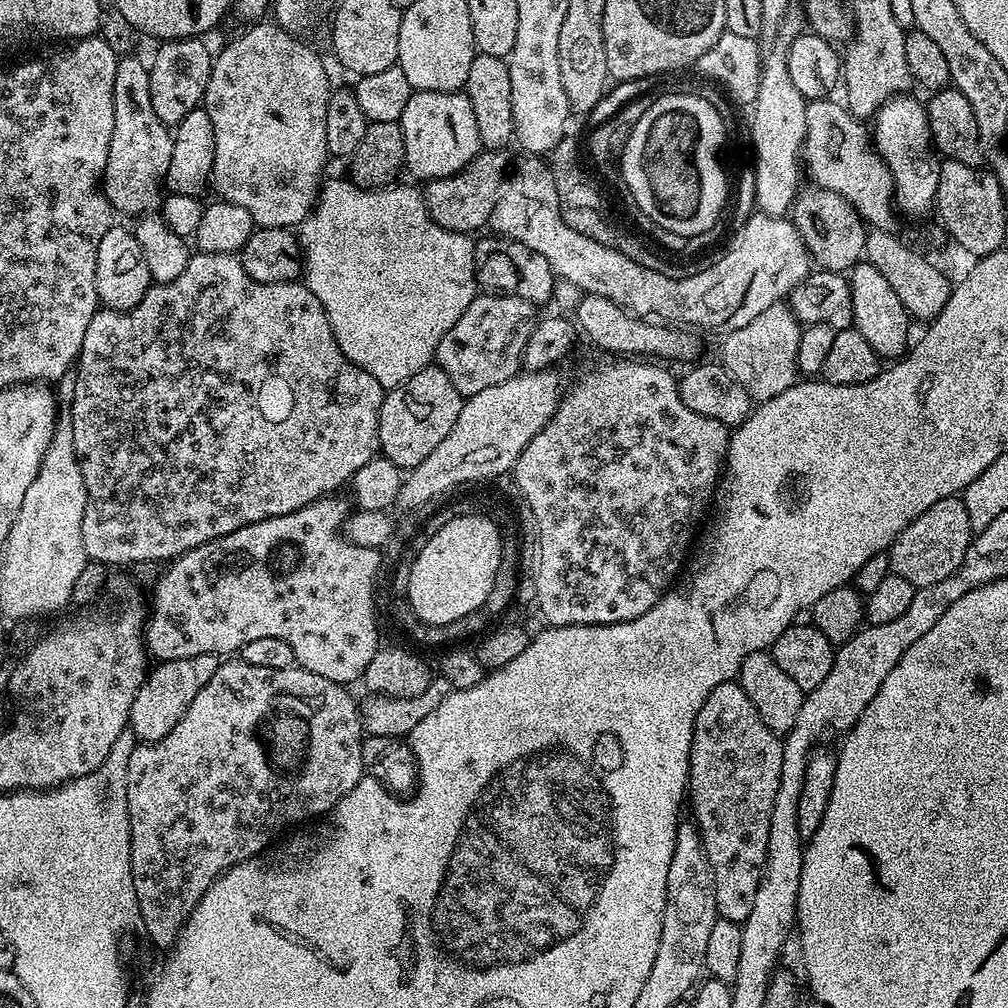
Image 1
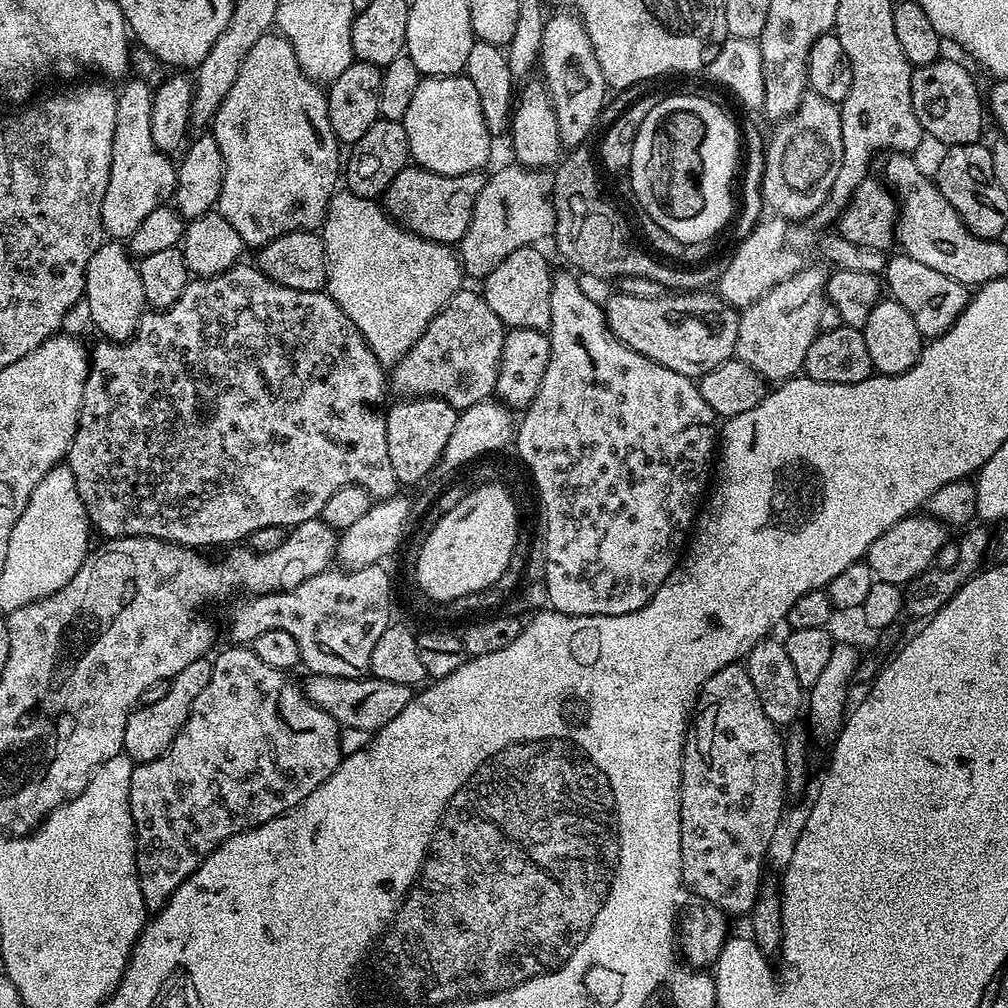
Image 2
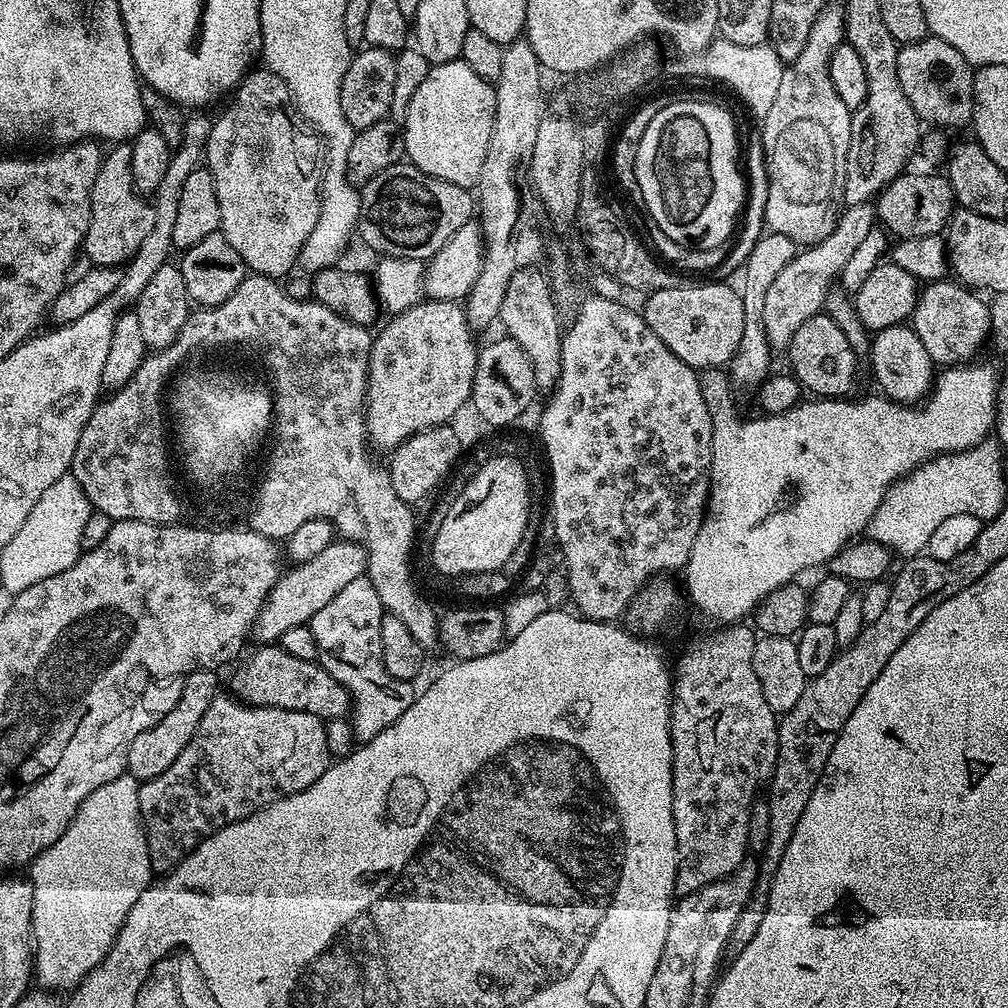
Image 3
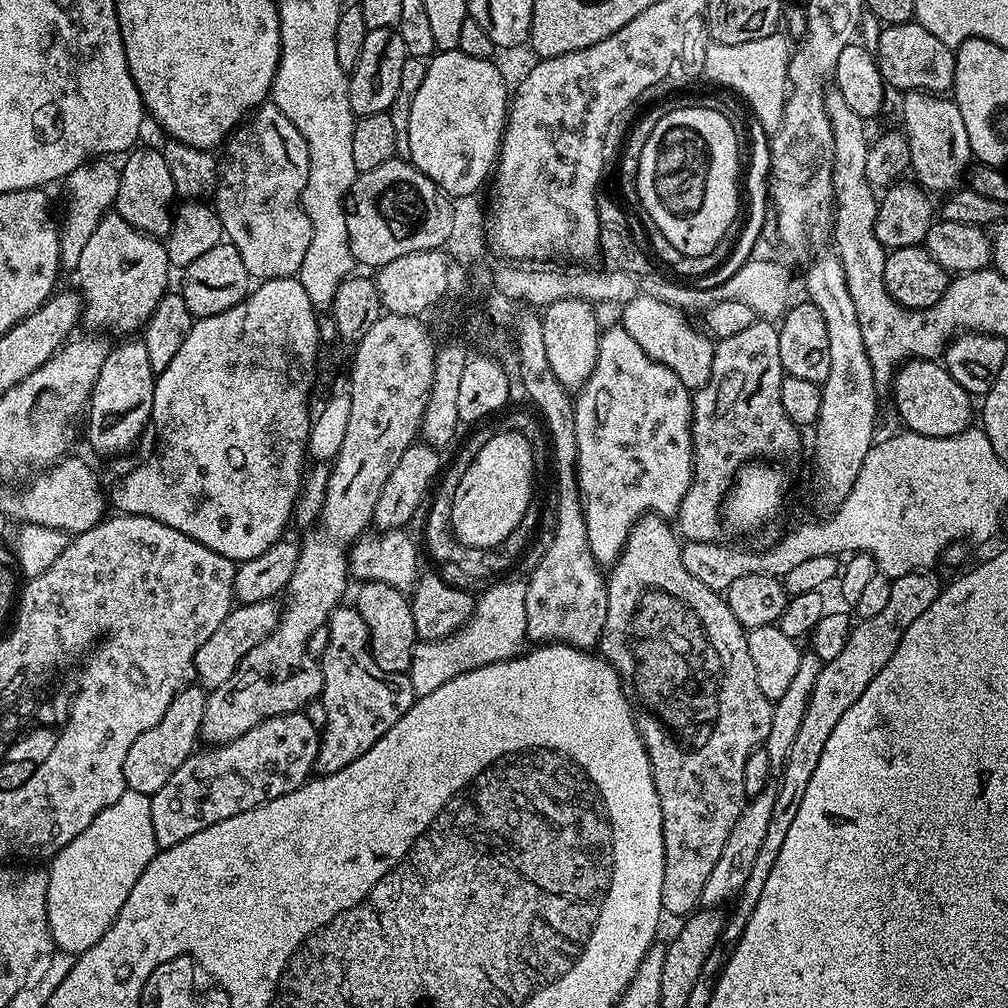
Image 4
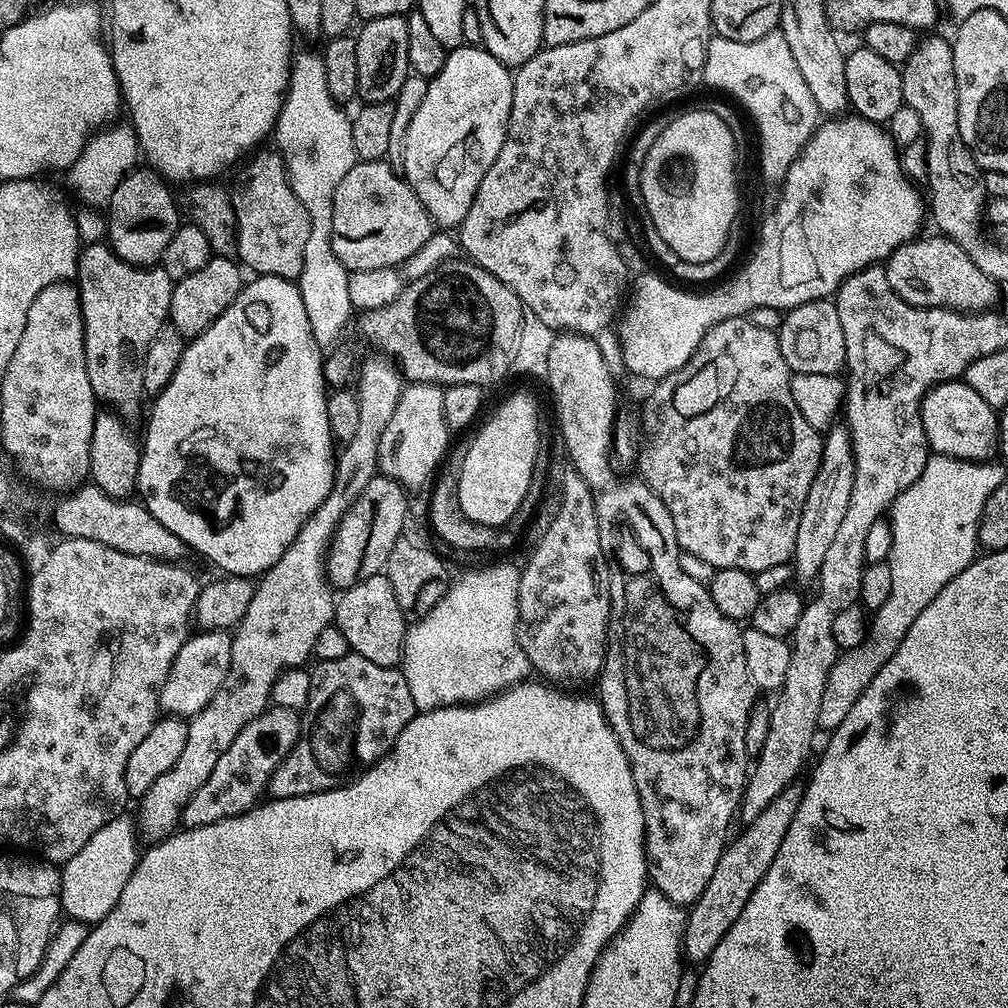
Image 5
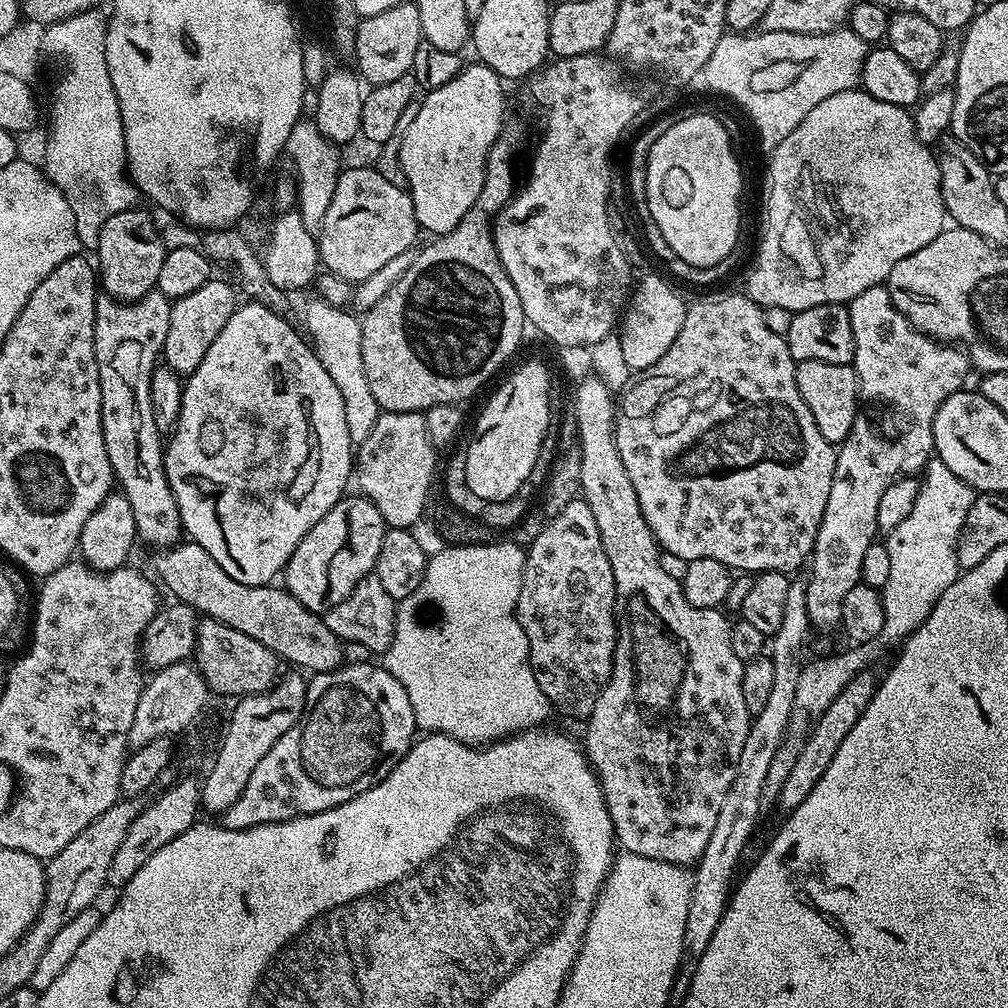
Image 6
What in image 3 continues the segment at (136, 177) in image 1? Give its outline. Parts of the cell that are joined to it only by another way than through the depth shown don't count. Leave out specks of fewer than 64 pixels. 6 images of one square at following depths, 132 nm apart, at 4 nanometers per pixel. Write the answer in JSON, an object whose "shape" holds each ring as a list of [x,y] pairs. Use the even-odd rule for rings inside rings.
{"shape":[[[120,142],[109,148],[112,149],[109,152],[107,149],[106,155],[101,159],[98,178],[94,178],[94,186],[90,190],[90,230],[86,230],[82,249],[83,255],[88,255],[92,259],[93,265],[102,268],[126,265],[138,250],[138,246],[142,246],[146,234],[150,234],[150,230],[154,230],[154,210],[151,203],[137,190],[136,183],[134,183],[131,143]]]}

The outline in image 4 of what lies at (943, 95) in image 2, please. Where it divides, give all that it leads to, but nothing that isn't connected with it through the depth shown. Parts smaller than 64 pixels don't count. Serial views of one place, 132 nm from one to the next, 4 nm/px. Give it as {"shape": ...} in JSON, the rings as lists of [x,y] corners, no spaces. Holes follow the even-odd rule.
{"shape":[[[918,23],[889,24],[881,27],[874,55],[885,85],[889,89],[897,88],[897,93],[944,94],[951,89],[954,82],[955,51],[938,42],[938,38],[930,34],[930,30],[926,30]]]}

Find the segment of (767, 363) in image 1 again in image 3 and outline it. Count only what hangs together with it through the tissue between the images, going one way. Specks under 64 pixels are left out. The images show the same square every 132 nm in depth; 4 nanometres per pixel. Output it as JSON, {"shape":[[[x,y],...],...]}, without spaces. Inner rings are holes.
{"shape":[[[875,203],[847,205],[836,219],[836,226],[830,235],[818,244],[797,251],[795,258],[782,270],[782,274],[774,278],[774,286],[766,290],[764,299],[764,329],[773,349],[787,349],[802,322],[806,322],[806,318],[811,316],[821,315],[826,293],[829,291],[828,283],[841,275],[846,262],[853,257],[854,250],[877,224]]]}

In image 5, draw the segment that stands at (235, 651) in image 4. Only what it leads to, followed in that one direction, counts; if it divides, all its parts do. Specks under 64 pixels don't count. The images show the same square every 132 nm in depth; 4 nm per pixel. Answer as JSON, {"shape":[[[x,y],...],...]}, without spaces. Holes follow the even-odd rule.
{"shape":[[[200,630],[195,634],[189,635],[178,650],[170,674],[160,691],[161,709],[170,716],[191,718],[200,713],[206,702],[214,698],[218,686],[222,686],[230,670],[232,636],[224,630],[218,632]]]}

